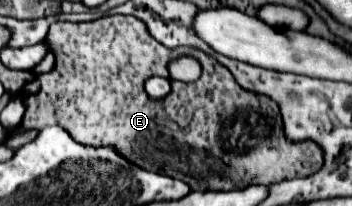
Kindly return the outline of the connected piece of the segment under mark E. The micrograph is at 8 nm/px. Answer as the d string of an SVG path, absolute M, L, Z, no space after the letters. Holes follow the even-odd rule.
M104 16L94 22L54 22L48 32L48 44L56 54L56 66L48 74L38 74L34 82L22 88L26 112L24 128L40 130L48 124L60 124L76 142L106 146L112 144L130 162L166 174L190 184L192 190L234 190L234 186L276 184L290 178L302 178L318 172L324 164L322 148L310 140L288 140L284 136L280 108L266 94L242 90L230 70L218 64L208 54L194 48L166 48L156 42L146 24L134 16ZM192 56L202 66L202 76L196 82L172 80L172 92L166 98L150 100L144 92L144 80L154 74L168 74L170 60ZM266 114L270 114L270 130L266 130ZM234 130L238 130L238 146L234 146ZM234 154L238 154L238 174L234 174Z

